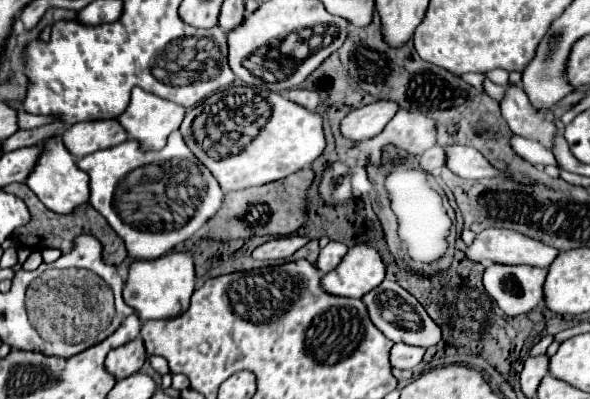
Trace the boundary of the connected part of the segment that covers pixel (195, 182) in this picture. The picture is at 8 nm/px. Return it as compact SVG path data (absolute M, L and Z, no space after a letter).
M179 131L171 133L167 145L161 151L141 151L139 141L125 141L117 147L91 153L77 161L77 167L91 177L93 207L109 221L113 231L125 241L129 257L133 259L157 259L171 251L175 245L189 239L201 229L211 215L223 205L223 191L209 169L187 149Z

